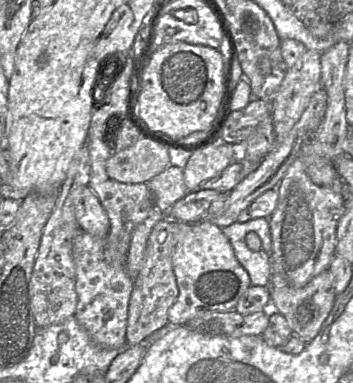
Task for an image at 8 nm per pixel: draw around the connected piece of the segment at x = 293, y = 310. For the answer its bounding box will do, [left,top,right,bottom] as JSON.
[269,269,337,343]

